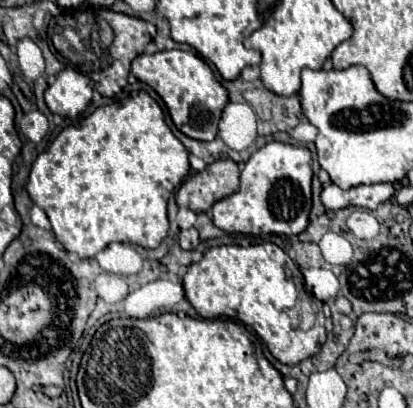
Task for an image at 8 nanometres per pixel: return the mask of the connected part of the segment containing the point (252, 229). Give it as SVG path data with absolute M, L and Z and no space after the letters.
M268 142L256 150L242 174L240 190L212 206L212 220L218 228L243 235L294 236L306 230L312 208L312 168L310 150L284 142Z

